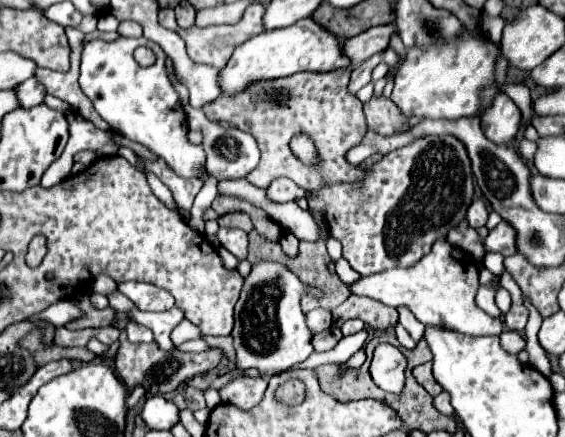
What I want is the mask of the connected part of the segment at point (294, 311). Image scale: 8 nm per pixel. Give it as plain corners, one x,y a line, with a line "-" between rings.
259,261
251,267
251,273
245,277
243,283
241,297
235,305
235,327
231,333
235,341
239,369
255,367
265,377
271,377
287,371
295,363
305,361
313,353
311,333
299,307
303,295
323,297
323,291
301,281
283,263

